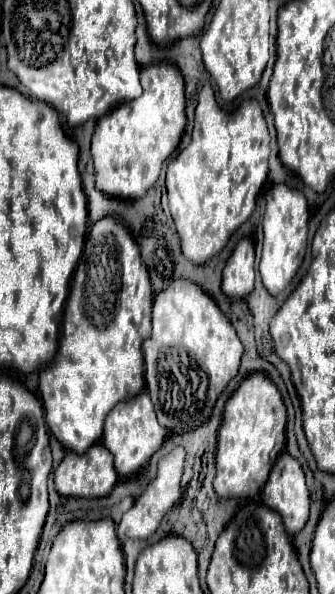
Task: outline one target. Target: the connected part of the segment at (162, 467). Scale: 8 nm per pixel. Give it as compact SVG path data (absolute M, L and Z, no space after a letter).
M177 448L173 452L169 452L161 462L159 462L159 470L157 476L151 480L151 484L147 486L147 490L135 500L135 504L131 506L131 510L127 510L117 526L117 536L119 540L127 540L127 538L149 538L159 522L163 520L165 512L177 504L181 500L181 476L183 476L183 458L185 458L185 450Z

